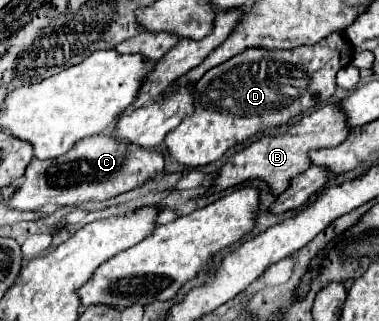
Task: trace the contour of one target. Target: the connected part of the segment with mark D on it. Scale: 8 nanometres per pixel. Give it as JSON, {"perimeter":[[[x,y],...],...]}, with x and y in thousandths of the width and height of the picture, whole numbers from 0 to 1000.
{"perimeter":[[[876,103],[834,140],[792,140],[755,159],[660,146],[538,227],[517,259],[517,346],[438,421],[438,464],[491,520],[565,508],[602,464],[644,445],[665,421],[734,402],[818,333],[844,333],[871,315],[887,283],[887,227],[929,196],[929,184],[929,140],[902,103]]]}

